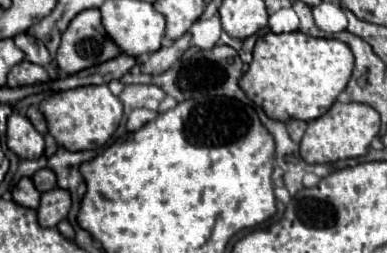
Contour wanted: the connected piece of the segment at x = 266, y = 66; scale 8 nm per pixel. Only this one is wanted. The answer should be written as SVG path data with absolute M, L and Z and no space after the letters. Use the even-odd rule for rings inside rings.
M301 31L293 33L265 33L257 39L253 49L253 61L249 65L249 71L241 77L241 89L245 95L263 107L263 111L277 121L291 121L291 119L303 119L311 121L321 115L335 103L337 95L345 89L349 77L353 71L353 53L351 49L339 41L339 39L323 39L323 37L311 37Z

